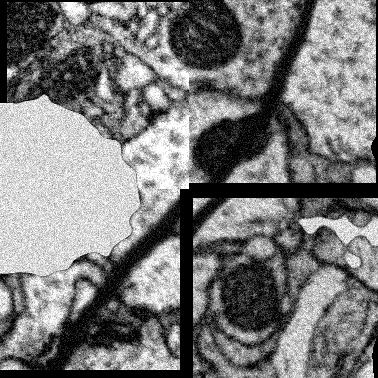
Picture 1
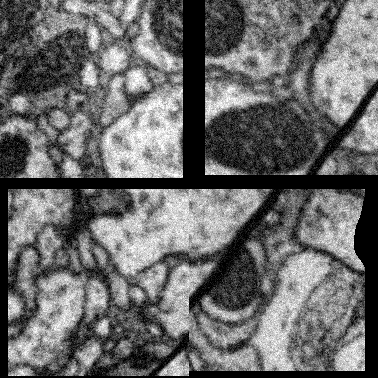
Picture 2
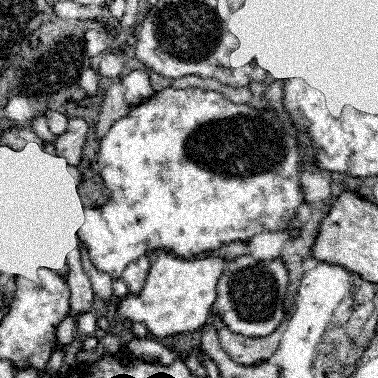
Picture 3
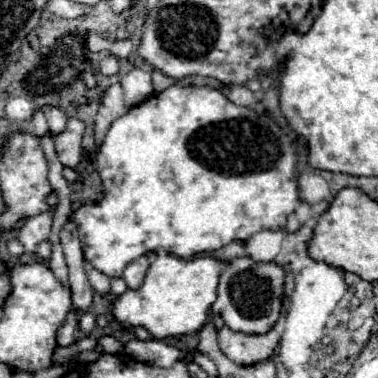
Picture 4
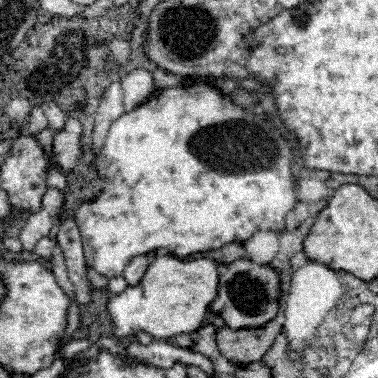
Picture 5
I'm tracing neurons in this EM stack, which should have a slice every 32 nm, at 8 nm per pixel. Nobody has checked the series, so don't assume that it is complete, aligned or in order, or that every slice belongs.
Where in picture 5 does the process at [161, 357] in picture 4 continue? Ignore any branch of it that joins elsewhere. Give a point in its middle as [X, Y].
[162, 354]

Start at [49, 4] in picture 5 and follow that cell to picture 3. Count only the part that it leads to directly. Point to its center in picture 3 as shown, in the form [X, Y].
[66, 9]

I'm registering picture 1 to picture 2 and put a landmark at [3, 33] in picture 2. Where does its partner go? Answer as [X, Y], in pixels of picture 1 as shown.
[18, 47]

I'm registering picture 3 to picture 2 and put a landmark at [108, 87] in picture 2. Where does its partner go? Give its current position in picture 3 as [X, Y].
[107, 93]

